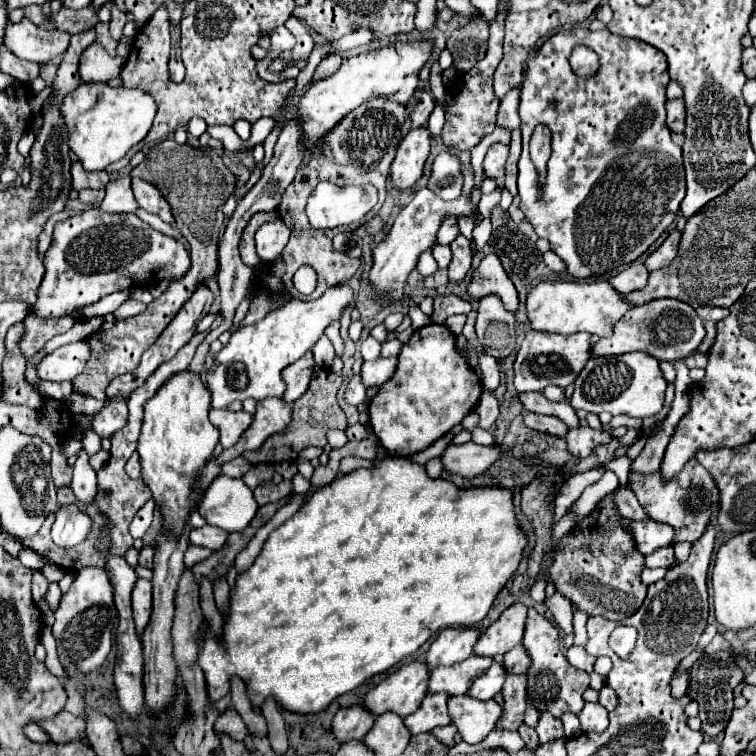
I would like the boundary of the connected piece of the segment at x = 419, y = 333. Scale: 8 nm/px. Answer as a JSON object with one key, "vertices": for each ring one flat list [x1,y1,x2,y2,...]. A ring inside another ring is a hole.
{"vertices":[[425,325,417,329,411,339,403,345,399,353,399,363,395,375,381,385,379,393,369,401,369,423,373,421,371,429,379,443,387,449,393,457,407,457,427,449,433,441,449,433,457,423,463,421,467,413,471,413,481,397,481,381,477,373,465,363,455,347,455,335,445,329,445,325]]}

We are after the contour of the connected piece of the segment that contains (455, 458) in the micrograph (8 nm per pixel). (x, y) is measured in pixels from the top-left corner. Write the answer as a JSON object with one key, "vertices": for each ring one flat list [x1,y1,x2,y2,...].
{"vertices":[[469,441,463,445,449,445,441,455,441,463,447,473,475,477,481,475,497,457,499,447,483,447]]}

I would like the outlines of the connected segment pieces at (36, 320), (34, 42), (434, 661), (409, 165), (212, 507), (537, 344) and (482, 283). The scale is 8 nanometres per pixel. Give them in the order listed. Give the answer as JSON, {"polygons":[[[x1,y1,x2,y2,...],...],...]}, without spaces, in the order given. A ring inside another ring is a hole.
{"polygons":[[[29,313,25,317,25,337,21,339,21,349,27,359,27,371,25,379,39,379,37,377,37,365,31,365,31,357,49,341,51,337,69,331,71,317,57,317,57,319,45,319]],[[25,19,5,27,5,47,25,61,35,61,43,65,53,57,65,53,67,45,69,33,65,31,49,33,43,27,33,25,31,21]],[[465,627,465,629,443,629,427,651,427,667,435,669,439,665,453,665,465,661,473,655,473,645,481,635,479,629]],[[427,127,411,129,405,135,391,163,391,179,397,189,407,189,421,179,423,165,429,157,429,143,431,143,431,133]],[[219,475,201,497,197,511,209,525,231,533,249,525,257,513,257,503,243,479]],[[529,331,521,343,521,349,515,359,515,379,513,385,517,391,543,391,547,385,565,387,575,381,577,373,585,367,589,359,589,337,587,333,573,335,553,335,541,331]],[[489,253,481,265,477,267,477,271,473,271,473,279,469,283,469,293,479,299,479,297,485,297,489,293,497,295,505,309,509,311,515,311,517,309,517,291,515,291,515,285,509,281,501,261,497,259,497,255]]]}

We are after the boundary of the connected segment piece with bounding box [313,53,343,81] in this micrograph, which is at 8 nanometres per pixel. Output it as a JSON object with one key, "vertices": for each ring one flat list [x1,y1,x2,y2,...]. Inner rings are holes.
{"vertices":[[329,55,329,57,325,57,321,63,319,63,319,67,315,69,315,75,313,75,313,81,319,81,321,77,329,77,329,75,333,75,339,67,341,67,341,63,343,63,343,57,341,55]]}

